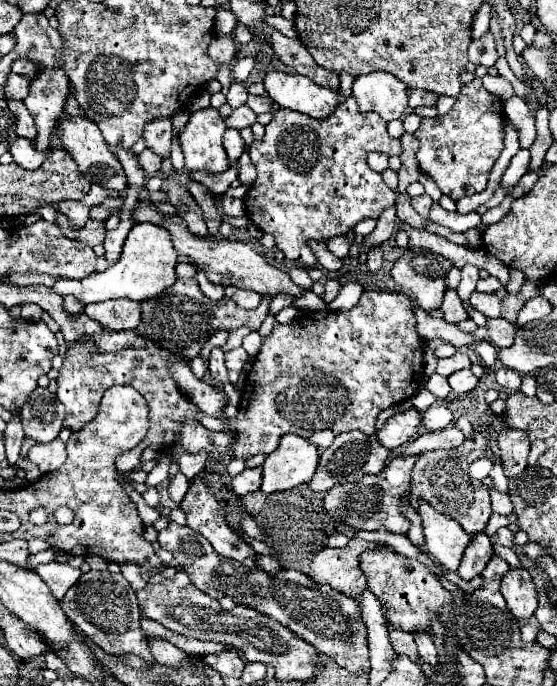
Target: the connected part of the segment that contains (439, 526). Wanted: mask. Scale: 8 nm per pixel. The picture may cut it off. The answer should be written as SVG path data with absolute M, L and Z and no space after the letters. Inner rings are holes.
M418 501L416 513L422 517L422 529L428 553L436 557L440 565L450 571L456 571L460 557L464 555L464 545L472 539L464 529L450 517L438 513L426 501Z

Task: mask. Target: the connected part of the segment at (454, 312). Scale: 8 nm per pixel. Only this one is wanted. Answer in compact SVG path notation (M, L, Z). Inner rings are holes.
M446 289L444 303L442 303L440 309L444 311L444 319L448 323L460 323L460 321L468 319L468 313L462 307L462 301L460 301L460 297L458 297L458 293L454 289Z

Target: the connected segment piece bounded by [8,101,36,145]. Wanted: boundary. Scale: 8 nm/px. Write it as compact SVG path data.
M8 101L8 109L12 111L14 119L16 119L16 135L28 139L34 145L36 139L36 127L32 121L32 115L28 113L28 109L24 107L22 101Z

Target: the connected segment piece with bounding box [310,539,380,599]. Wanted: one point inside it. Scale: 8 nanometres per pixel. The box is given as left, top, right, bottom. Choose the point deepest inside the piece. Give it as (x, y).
(340, 568)

